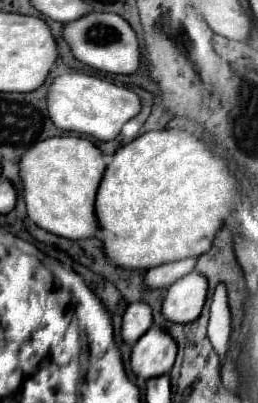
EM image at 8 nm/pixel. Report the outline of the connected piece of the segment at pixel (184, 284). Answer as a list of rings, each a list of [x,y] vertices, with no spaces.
[[[197,271],[177,279],[165,293],[163,317],[173,323],[191,323],[199,317],[207,297],[207,279]]]

